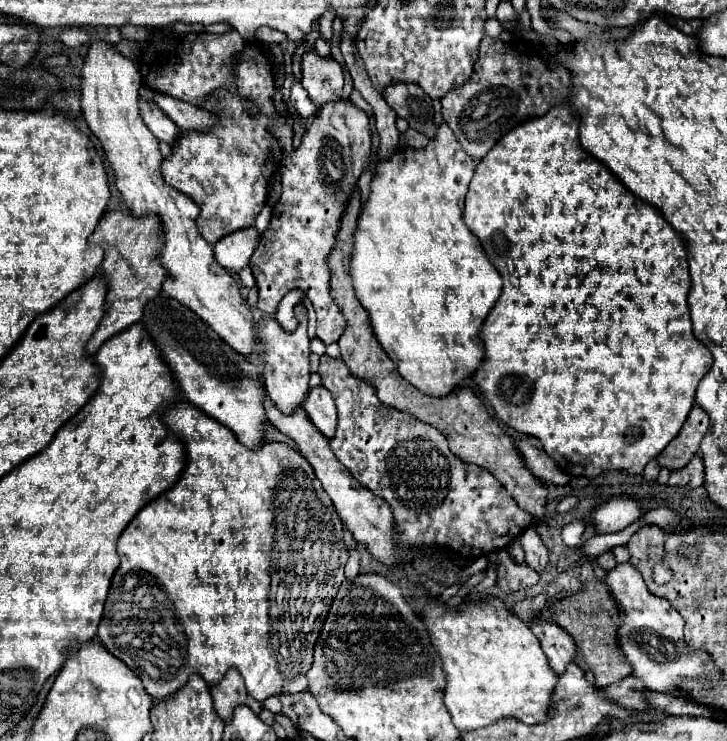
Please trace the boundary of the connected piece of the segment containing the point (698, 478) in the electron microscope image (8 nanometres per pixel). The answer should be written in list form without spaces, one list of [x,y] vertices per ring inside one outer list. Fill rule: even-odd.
[[[694,457],[690,461],[688,467],[682,467],[674,473],[670,473],[668,485],[672,487],[700,487],[704,483],[704,467],[702,467],[702,459]]]

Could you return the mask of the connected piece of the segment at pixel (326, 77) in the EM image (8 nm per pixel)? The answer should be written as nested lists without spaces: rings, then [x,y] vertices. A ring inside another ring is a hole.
[[[308,51],[302,61],[302,87],[316,105],[324,101],[340,101],[344,87],[344,71],[334,59],[322,59],[316,51]]]

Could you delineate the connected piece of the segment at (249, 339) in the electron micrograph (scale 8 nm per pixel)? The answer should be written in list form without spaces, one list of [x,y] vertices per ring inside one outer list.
[[[94,43],[86,55],[82,69],[82,109],[84,119],[92,133],[100,139],[106,159],[114,169],[116,187],[122,193],[126,207],[134,217],[154,213],[164,223],[164,249],[160,255],[162,265],[168,269],[168,279],[162,291],[194,311],[204,323],[208,323],[220,339],[224,339],[234,351],[250,357],[258,343],[256,321],[252,309],[240,293],[234,277],[216,263],[212,245],[196,229],[198,205],[178,189],[172,189],[162,177],[162,161],[158,141],[144,125],[140,107],[140,69],[136,63],[122,57],[108,43]]]

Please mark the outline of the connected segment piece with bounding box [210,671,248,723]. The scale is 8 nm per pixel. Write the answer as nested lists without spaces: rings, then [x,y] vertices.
[[[228,671],[228,677],[224,677],[224,681],[220,681],[220,685],[210,687],[212,699],[214,699],[214,709],[216,713],[230,723],[232,721],[232,713],[236,707],[244,705],[248,693],[246,693],[246,685],[240,673],[236,671]]]

